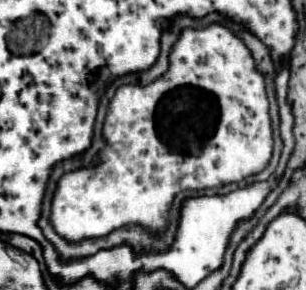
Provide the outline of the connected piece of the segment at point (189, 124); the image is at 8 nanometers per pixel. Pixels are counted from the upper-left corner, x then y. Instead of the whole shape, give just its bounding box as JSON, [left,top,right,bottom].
[50,23,272,243]

